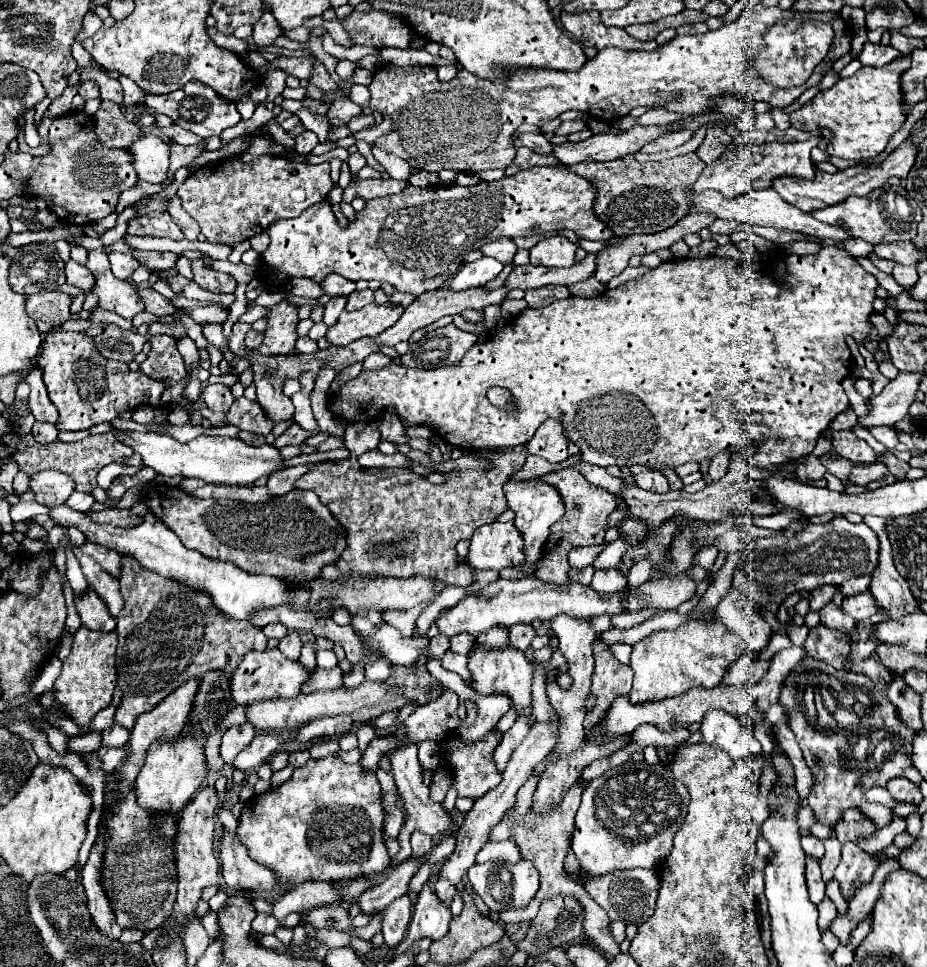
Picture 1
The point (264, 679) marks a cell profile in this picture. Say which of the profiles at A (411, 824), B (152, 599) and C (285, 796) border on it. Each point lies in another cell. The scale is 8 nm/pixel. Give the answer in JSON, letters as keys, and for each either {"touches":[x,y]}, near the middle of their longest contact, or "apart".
{"A":"apart","B":{"touches":[245,656]},"C":"apart"}

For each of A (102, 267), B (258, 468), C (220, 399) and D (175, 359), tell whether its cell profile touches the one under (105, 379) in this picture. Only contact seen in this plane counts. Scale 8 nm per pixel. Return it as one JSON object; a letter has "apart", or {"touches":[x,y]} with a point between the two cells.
{"A":"apart","B":{"touches":[99,423]},"C":"apart","D":{"touches":[153,378]}}

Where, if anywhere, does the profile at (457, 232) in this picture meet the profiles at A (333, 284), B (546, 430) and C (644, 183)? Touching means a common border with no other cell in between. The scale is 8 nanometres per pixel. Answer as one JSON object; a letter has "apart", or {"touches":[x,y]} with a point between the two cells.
{"A":{"touches":[339,275]},"B":"apart","C":{"touches":[593,200]}}

